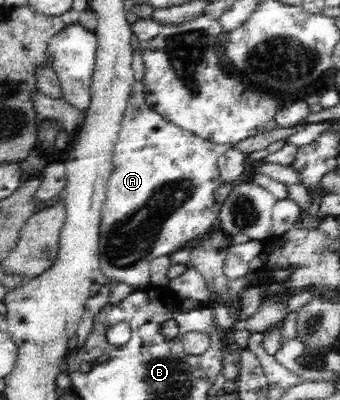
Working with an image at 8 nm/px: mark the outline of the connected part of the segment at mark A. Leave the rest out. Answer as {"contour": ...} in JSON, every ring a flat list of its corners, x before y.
{"contour":[[136,81,132,85,131,95,128,99,128,106,122,120,119,138,117,139,114,154,113,154,113,170,108,180,105,192,105,199,103,208,101,210,100,220,100,243,99,243,99,254,100,254,100,269,104,273,107,279,112,283,126,282,130,284,136,290,145,290,149,286,149,265,154,258,160,256,166,256,172,254,172,252,178,251,179,249,187,249,190,244,195,241,200,241,204,234,210,232,212,228,215,228,218,224,217,218,222,203,218,203,214,198,214,193,223,184,219,176,219,168,217,166,220,156,230,150,232,146,224,144,215,144,214,142,203,140,193,134,190,130,184,130,168,121,166,121,158,112,148,107,145,99,144,84,143,81]]}

